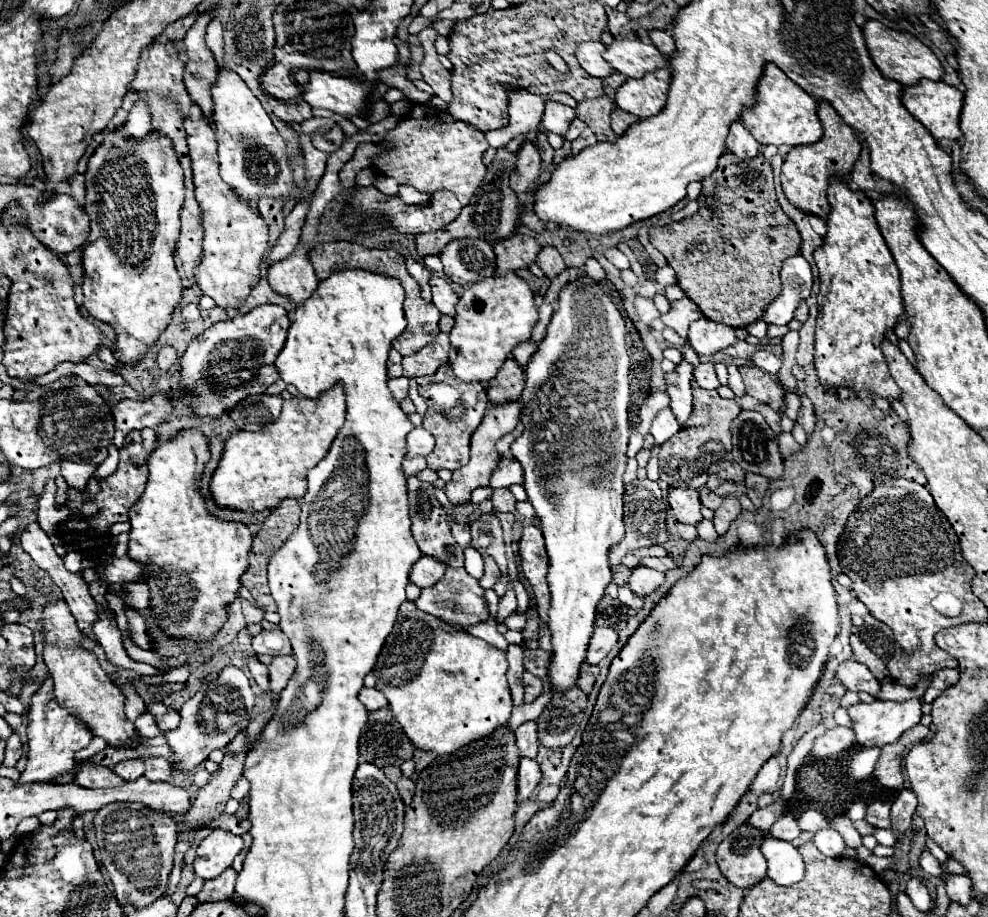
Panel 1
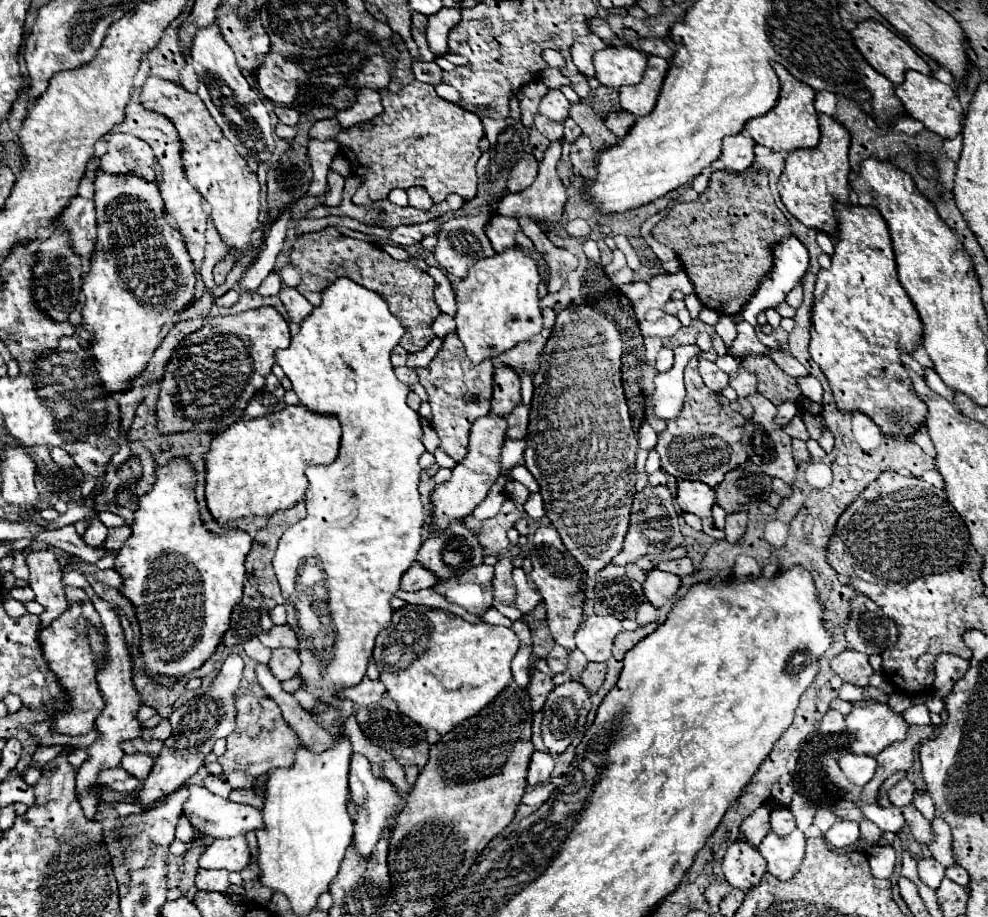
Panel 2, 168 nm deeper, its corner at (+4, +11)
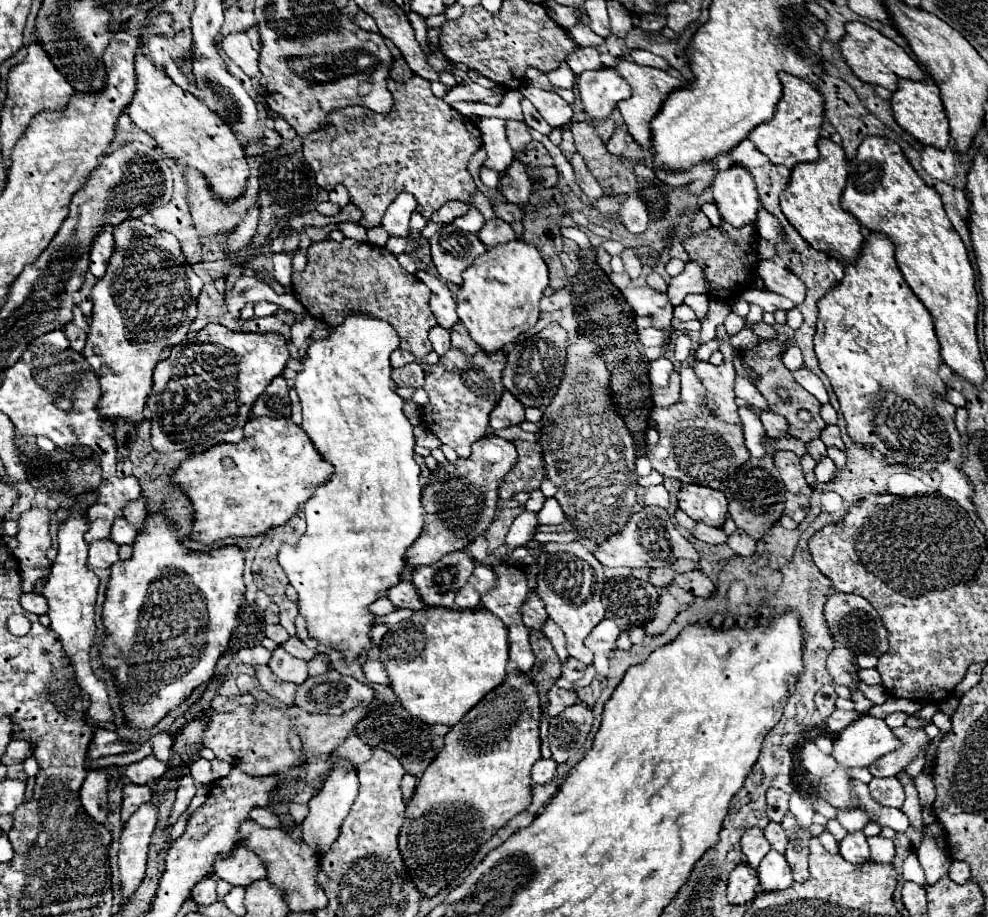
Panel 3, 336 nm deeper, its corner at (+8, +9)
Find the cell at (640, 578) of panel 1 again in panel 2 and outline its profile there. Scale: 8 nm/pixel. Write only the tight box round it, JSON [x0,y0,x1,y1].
[644,568,680,608]

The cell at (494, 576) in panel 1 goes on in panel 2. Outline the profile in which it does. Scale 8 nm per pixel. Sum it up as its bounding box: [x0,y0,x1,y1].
[494,558,522,620]

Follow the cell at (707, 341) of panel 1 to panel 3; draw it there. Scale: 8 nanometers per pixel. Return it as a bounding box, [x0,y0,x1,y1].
[648,366,750,488]

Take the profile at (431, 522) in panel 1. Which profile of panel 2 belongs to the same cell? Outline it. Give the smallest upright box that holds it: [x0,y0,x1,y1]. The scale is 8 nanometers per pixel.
[416,524,484,582]

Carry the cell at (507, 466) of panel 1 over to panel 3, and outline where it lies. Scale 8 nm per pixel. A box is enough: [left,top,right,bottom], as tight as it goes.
[487,426,536,442]

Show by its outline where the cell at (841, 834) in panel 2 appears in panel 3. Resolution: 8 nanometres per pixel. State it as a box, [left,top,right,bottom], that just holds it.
[838,832,870,864]

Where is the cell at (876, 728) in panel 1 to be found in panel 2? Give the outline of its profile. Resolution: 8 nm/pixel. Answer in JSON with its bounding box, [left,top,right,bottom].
[846,704,908,756]

